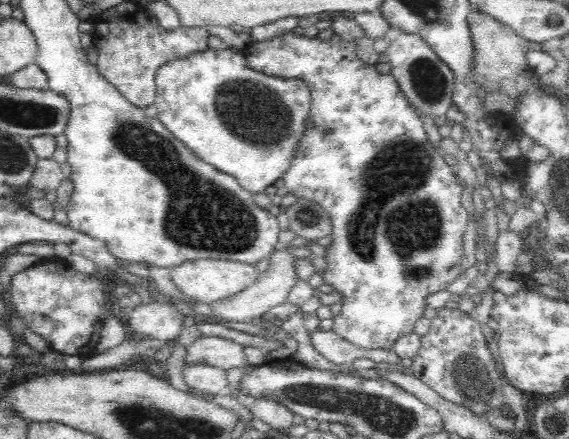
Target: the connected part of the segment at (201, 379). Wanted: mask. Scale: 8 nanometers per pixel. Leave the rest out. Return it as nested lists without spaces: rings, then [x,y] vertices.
[[[184,364],[182,376],[189,388],[212,394],[223,394],[229,386],[226,370],[208,364]]]

